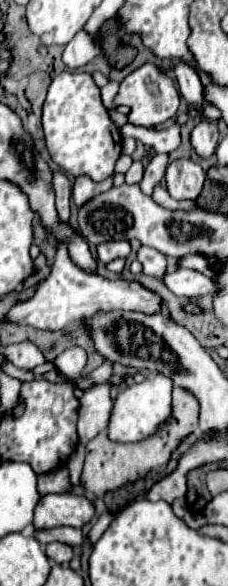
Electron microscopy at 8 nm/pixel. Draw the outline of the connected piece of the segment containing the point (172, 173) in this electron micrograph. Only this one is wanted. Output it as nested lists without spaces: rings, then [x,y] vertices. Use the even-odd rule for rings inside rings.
[[[190,159],[172,161],[166,169],[168,193],[176,201],[186,201],[186,199],[194,201],[200,195],[206,179],[208,179],[206,171]]]

